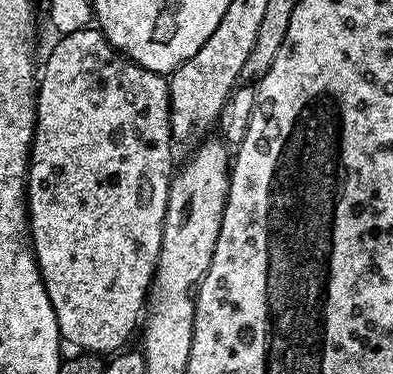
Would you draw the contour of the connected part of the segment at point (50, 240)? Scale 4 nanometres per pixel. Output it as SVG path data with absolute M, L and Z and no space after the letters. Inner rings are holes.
M90 28L80 30L79 32L71 32L70 34L60 35L56 40L58 42L54 44L53 51L50 52L49 59L45 62L45 75L43 73L40 75L39 85L37 87L37 124L33 131L33 145L29 155L29 168L27 171L27 230L31 235L31 249L37 259L37 267L41 269L41 279L47 288L47 296L51 300L51 308L57 317L57 327L59 328L62 339L64 339L68 345L70 342L71 345L78 346L78 348L76 348L78 351L88 352L98 356L109 356L114 352L120 351L122 347L128 343L125 341L127 341L132 334L136 324L138 327L139 319L142 317L143 311L147 306L147 295L151 289L153 275L157 272L157 258L160 256L164 212L167 208L171 179L171 171L169 172L169 160L171 158L169 152L169 146L171 147L171 131L169 129L169 86L162 75L151 72L150 70L144 70L142 66L137 65L136 62L130 62L124 54L114 50L113 47L106 42L105 35L101 33L100 29Z

